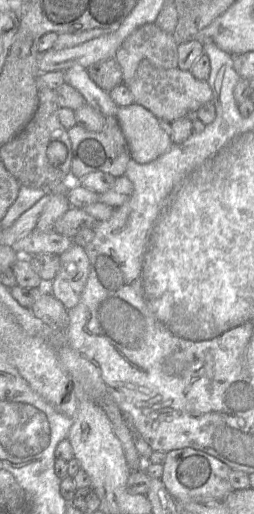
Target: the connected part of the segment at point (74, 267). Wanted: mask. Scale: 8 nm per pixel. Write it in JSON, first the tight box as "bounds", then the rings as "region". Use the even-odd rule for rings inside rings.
{"bounds":[51,243,89,310],"region":[[[76,243],[59,257],[60,267],[51,281],[51,293],[68,310],[79,302],[89,275],[89,259],[85,249]]]}

